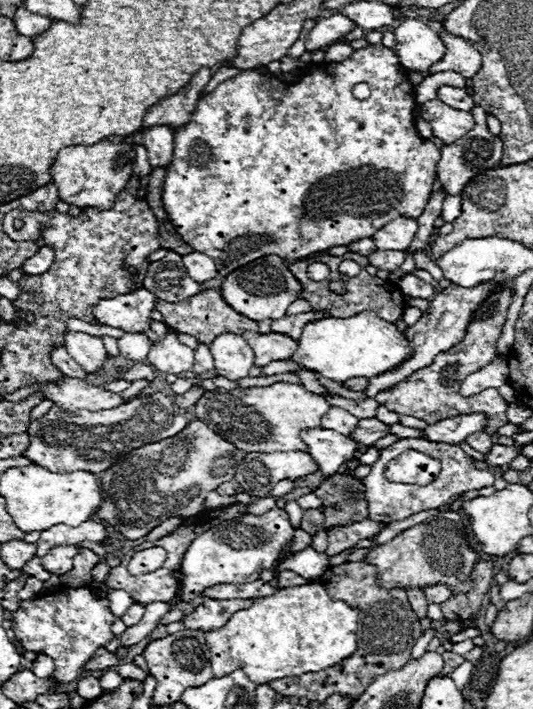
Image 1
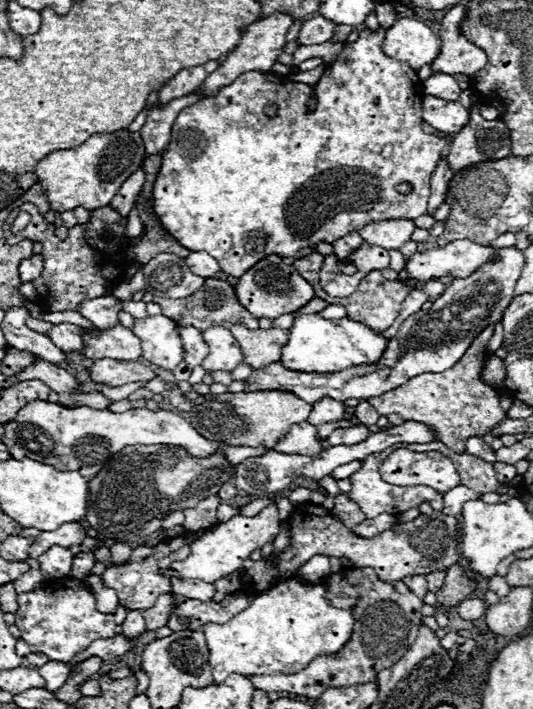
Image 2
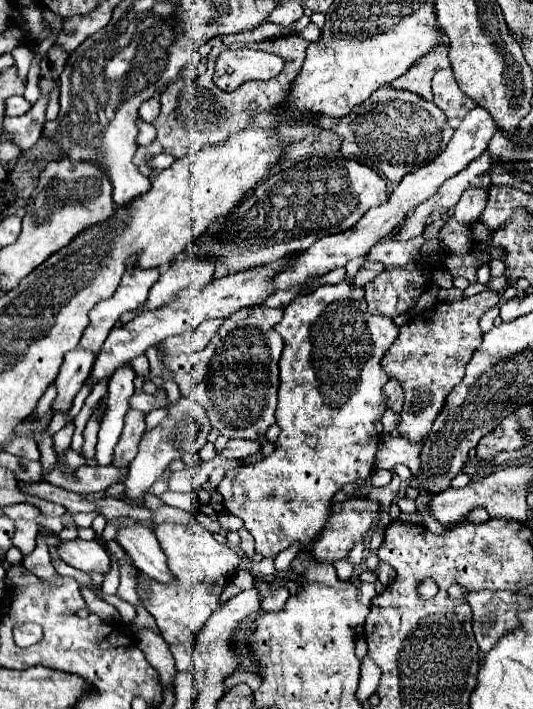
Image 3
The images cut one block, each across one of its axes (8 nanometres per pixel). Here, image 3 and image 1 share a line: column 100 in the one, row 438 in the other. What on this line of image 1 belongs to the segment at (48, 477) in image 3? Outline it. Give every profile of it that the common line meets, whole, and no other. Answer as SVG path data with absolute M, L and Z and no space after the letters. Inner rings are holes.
M474 432L466 438L466 444L480 454L488 454L490 448L492 448L492 436L486 434L486 432Z

